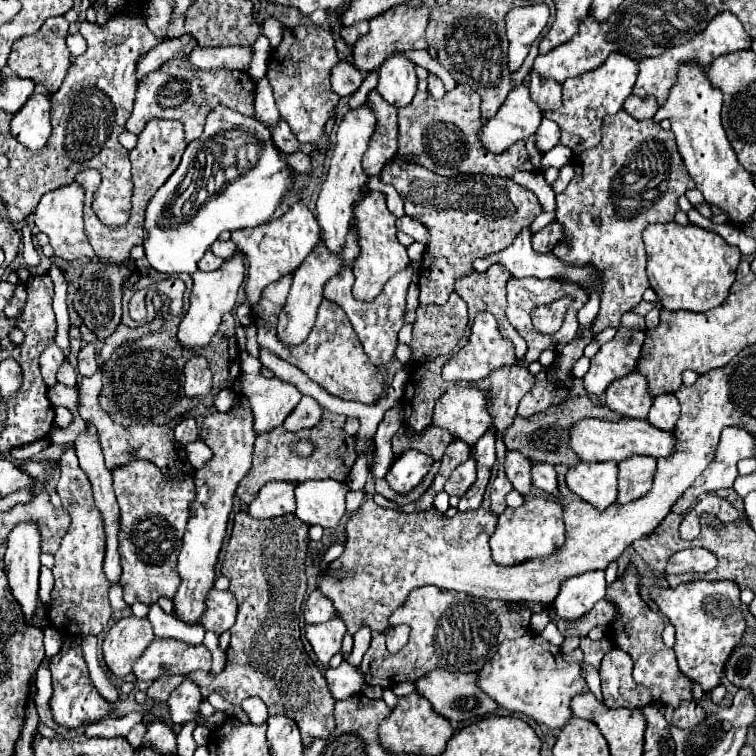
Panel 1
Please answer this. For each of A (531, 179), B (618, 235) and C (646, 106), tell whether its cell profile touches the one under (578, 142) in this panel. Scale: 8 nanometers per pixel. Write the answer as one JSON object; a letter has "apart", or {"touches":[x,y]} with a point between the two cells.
{"A":"apart","B":{"touches":[600,134]},"C":{"touches":[625,100]}}

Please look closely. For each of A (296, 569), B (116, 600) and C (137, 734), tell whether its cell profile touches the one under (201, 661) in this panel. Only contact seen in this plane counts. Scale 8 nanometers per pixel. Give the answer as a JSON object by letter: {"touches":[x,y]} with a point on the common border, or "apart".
{"A":{"touches":[197,670]},"B":"apart","C":"apart"}

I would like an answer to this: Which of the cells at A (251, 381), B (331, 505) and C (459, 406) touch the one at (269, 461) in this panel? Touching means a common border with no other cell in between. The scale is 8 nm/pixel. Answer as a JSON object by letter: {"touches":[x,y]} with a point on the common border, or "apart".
{"A":{"touches":[270,429]},"B":{"touches":[323,479]},"C":"apart"}

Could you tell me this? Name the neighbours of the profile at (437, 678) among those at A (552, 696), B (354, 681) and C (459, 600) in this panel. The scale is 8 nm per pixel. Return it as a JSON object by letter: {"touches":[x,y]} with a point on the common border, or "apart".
{"A":{"touches":[485,692]},"B":"apart","C":{"touches":[446,670]}}

